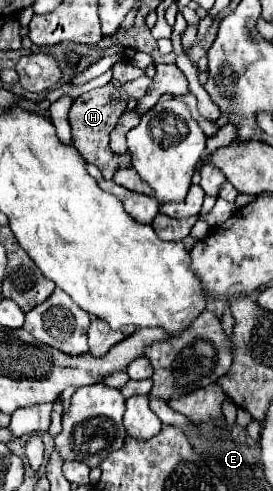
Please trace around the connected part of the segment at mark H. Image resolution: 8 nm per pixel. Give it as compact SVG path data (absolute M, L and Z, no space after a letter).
M120 61L114 65L114 85L106 85L102 89L94 89L92 93L84 93L82 97L78 97L70 109L70 115L68 115L68 121L70 121L70 127L72 127L72 145L78 149L78 153L88 161L88 163L94 163L100 171L102 171L102 177L104 179L110 179L116 169L120 167L130 167L130 157L116 157L110 149L108 149L108 137L116 125L116 121L120 119L120 115L124 113L126 109L126 101L110 101L110 95L114 89L118 89L120 85L124 85L126 81L130 79L136 79L136 77L142 77L144 71L130 65L128 61Z

